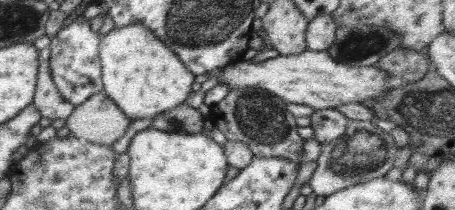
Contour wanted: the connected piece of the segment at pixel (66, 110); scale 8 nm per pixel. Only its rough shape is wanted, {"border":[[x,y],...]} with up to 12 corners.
{"border":[[49,47],[39,51],[33,106],[49,123],[75,108],[58,93]]}

